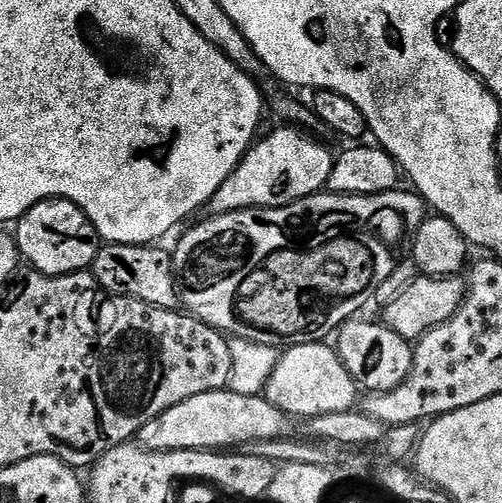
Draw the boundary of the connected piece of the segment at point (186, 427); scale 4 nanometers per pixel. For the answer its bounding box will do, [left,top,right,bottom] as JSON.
[136,388,289,451]

